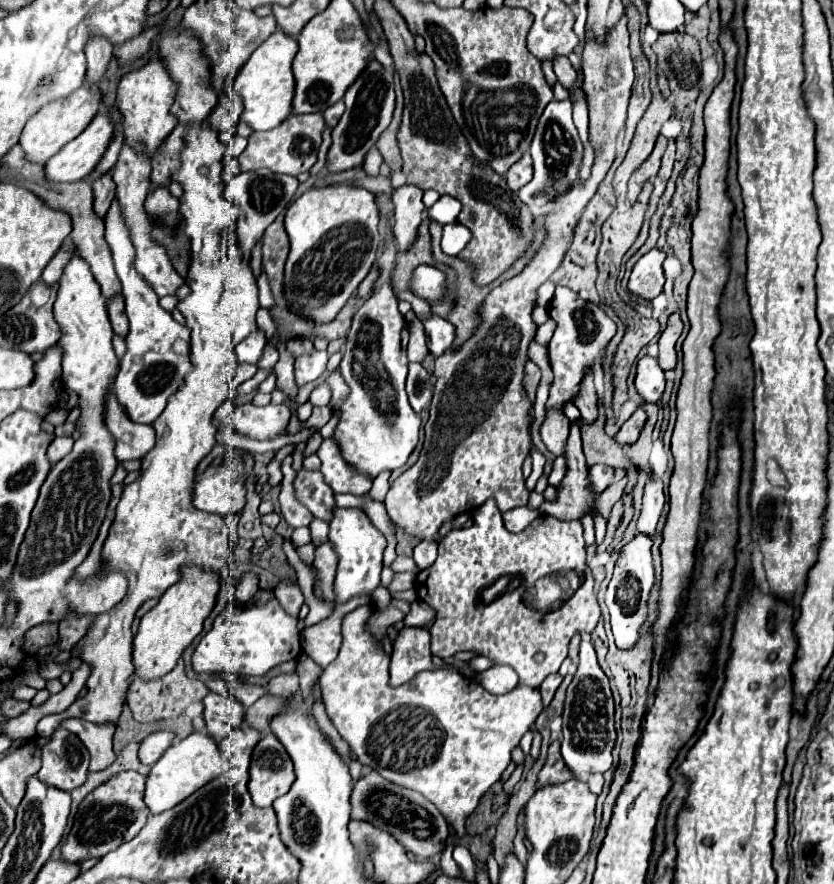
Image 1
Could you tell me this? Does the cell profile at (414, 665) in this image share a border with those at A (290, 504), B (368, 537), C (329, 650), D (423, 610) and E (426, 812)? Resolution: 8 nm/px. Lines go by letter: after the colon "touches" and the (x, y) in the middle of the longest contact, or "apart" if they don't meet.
A: apart
B: apart
C: apart
D: touches (413, 626)
E: apart

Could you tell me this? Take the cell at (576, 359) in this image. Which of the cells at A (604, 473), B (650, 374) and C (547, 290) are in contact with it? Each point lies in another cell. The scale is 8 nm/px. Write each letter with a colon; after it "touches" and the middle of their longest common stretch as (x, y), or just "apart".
A: apart
B: apart
C: touches (551, 300)

